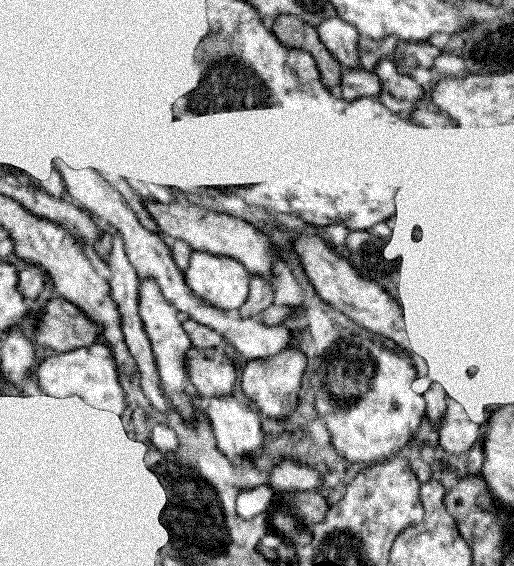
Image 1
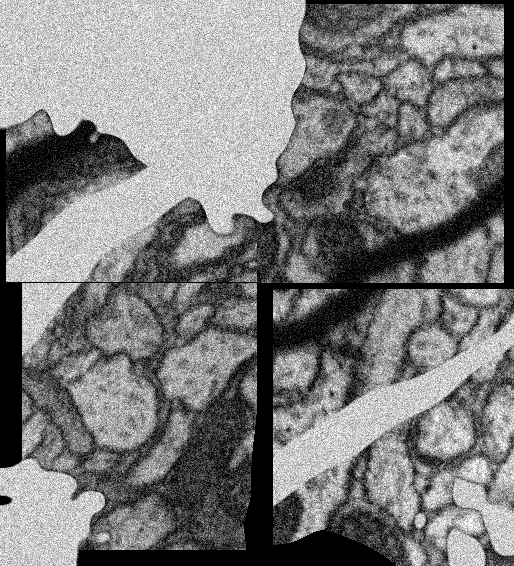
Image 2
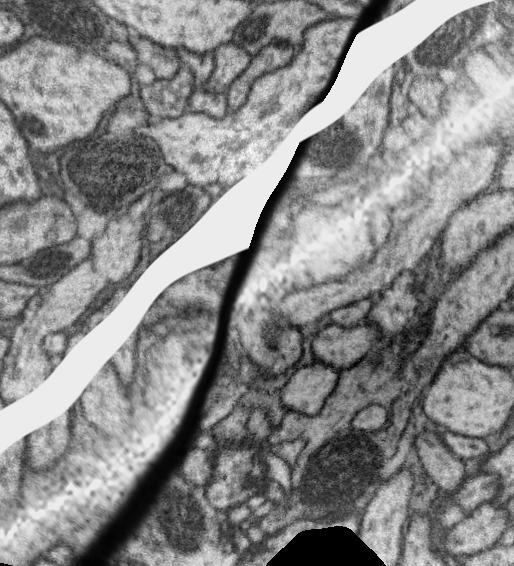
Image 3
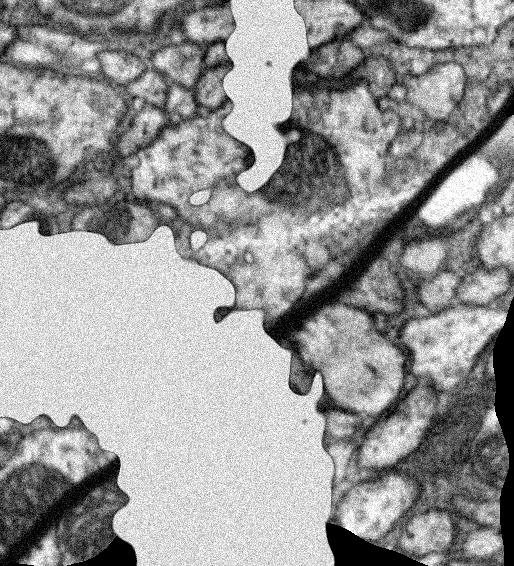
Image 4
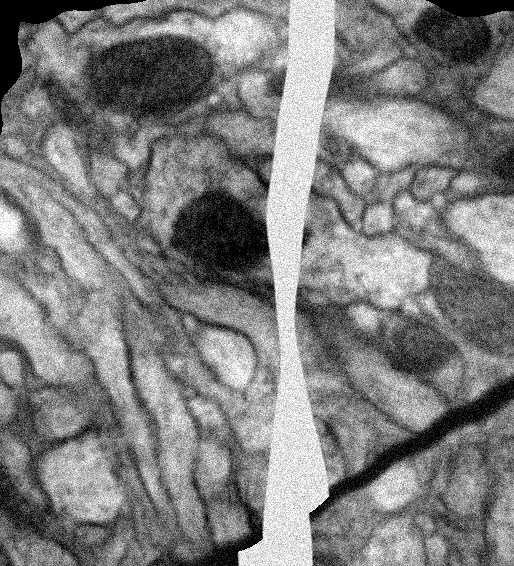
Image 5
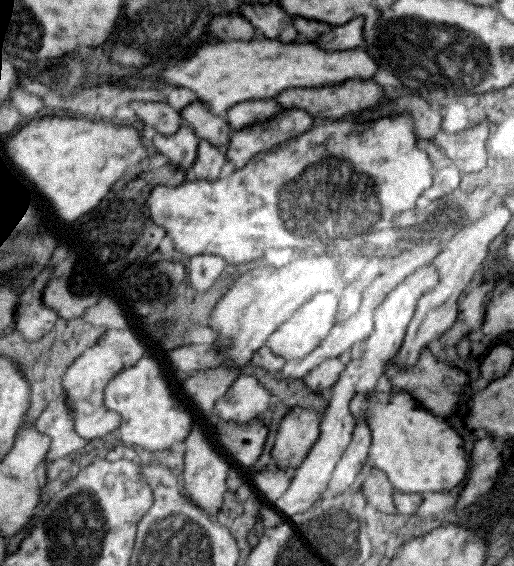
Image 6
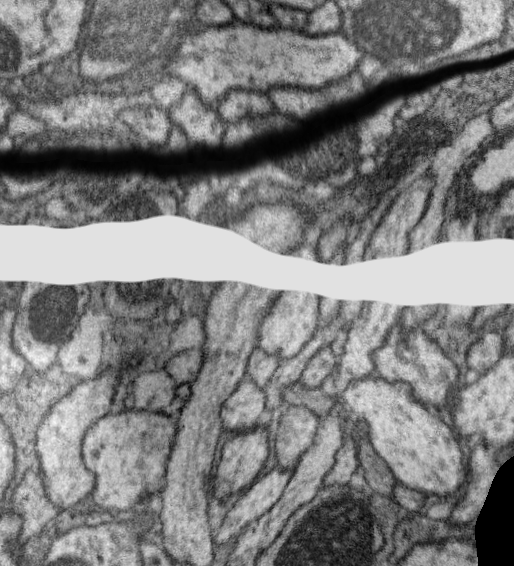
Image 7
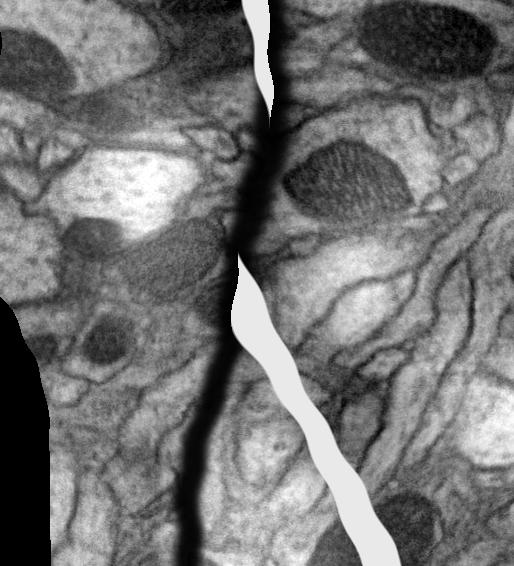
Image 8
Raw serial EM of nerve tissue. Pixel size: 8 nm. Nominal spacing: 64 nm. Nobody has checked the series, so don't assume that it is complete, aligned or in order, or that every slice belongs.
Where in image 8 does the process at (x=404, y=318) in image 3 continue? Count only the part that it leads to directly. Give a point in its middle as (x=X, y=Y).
(x=415, y=382)

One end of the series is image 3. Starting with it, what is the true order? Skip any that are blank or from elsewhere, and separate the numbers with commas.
3, 1, 5, 8, 6, 7, 2, 4

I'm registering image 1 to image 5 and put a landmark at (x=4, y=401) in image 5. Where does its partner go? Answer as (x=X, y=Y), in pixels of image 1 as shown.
(x=24, y=312)

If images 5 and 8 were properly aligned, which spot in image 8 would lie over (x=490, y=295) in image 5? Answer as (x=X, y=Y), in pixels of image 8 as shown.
(x=162, y=246)

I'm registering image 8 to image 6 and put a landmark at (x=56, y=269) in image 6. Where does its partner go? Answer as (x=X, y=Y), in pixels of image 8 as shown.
(x=75, y=339)

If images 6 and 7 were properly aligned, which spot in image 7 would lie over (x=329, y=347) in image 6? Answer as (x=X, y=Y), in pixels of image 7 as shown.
(x=323, y=336)

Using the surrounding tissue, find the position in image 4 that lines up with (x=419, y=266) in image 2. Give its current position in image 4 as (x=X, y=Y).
(x=244, y=293)

